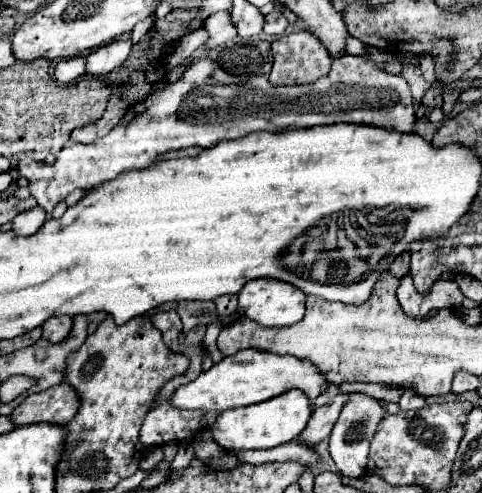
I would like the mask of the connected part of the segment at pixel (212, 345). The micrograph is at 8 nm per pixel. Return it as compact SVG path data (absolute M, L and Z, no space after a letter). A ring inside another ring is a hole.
M215 323L215 325L211 325L207 327L204 337L204 344L207 347L207 350L209 351L209 355L211 355L214 364L218 363L219 361L221 361L221 359L223 359L223 356L221 355L221 352L217 347L217 338L220 331L221 331L221 327L219 327L219 325Z

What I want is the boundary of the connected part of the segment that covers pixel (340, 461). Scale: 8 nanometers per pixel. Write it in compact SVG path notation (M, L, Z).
M349 393L347 401L341 409L341 415L333 427L333 433L329 437L329 451L331 457L339 469L341 475L347 477L361 477L365 473L365 465L367 465L367 453L369 453L369 443L379 427L379 423L383 421L387 409L385 409L385 401L373 399L365 393Z

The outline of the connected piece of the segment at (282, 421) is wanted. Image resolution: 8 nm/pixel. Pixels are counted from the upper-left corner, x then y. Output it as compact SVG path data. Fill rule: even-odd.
M291 389L273 399L267 399L265 403L257 403L257 405L249 405L249 407L241 407L241 409L229 409L229 411L219 413L211 431L213 431L213 435L217 435L217 441L223 443L223 447L229 451L271 449L271 447L297 439L297 435L309 423L311 413L313 413L313 407L311 407L309 397L301 389Z

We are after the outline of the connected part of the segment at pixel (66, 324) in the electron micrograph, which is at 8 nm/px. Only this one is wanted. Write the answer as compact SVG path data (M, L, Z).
M55 315L49 317L41 329L43 329L43 339L51 341L51 343L59 343L61 339L65 339L65 335L69 335L69 327L71 327L71 317L69 315Z

